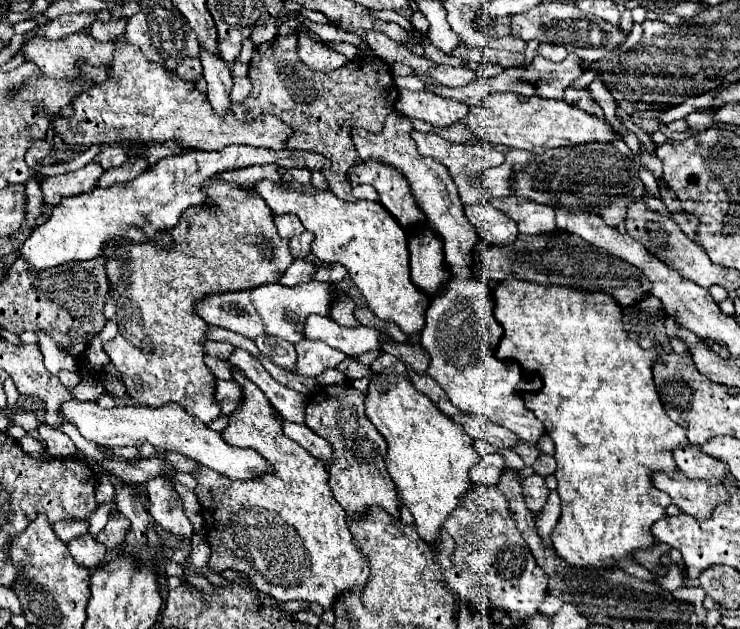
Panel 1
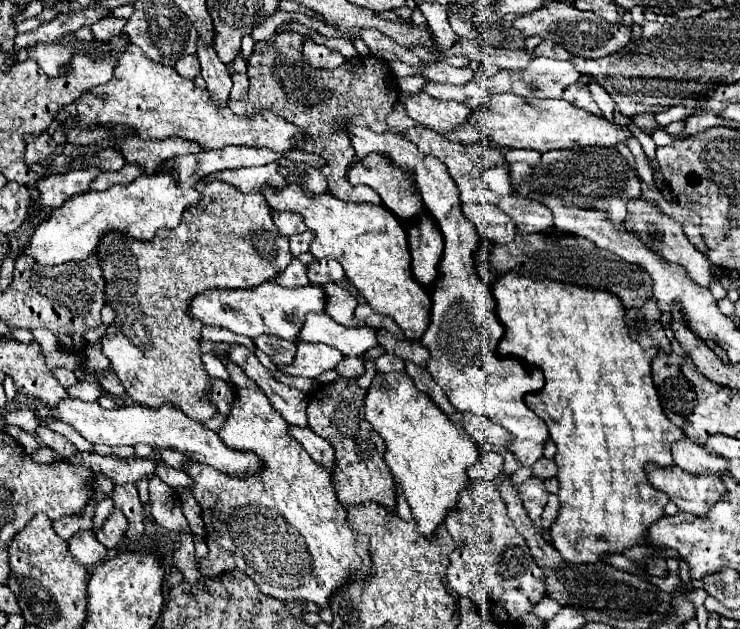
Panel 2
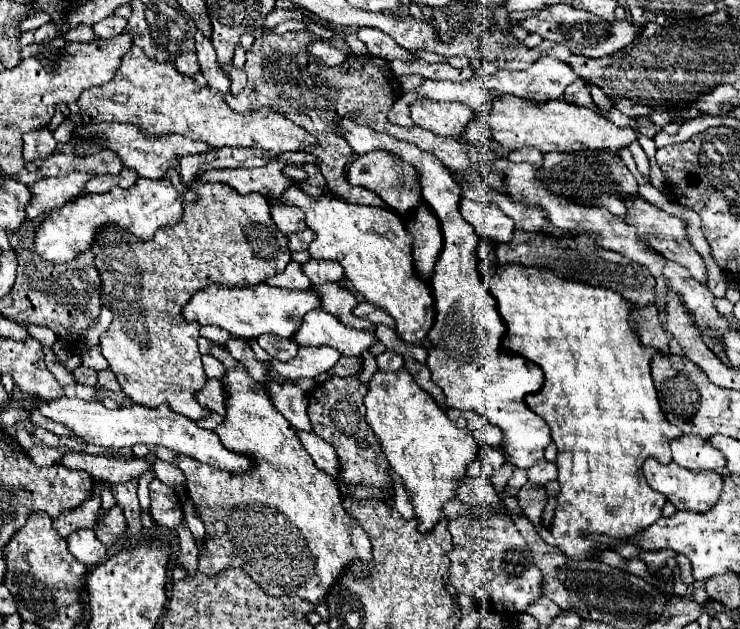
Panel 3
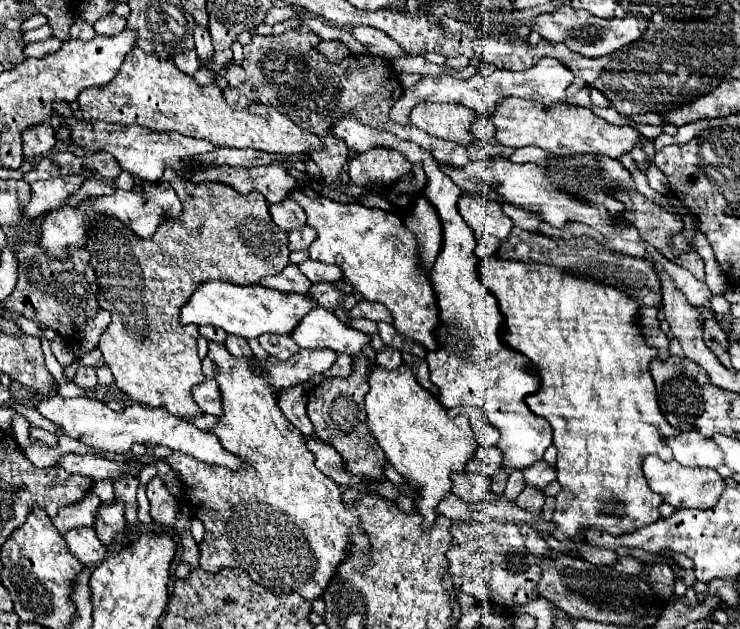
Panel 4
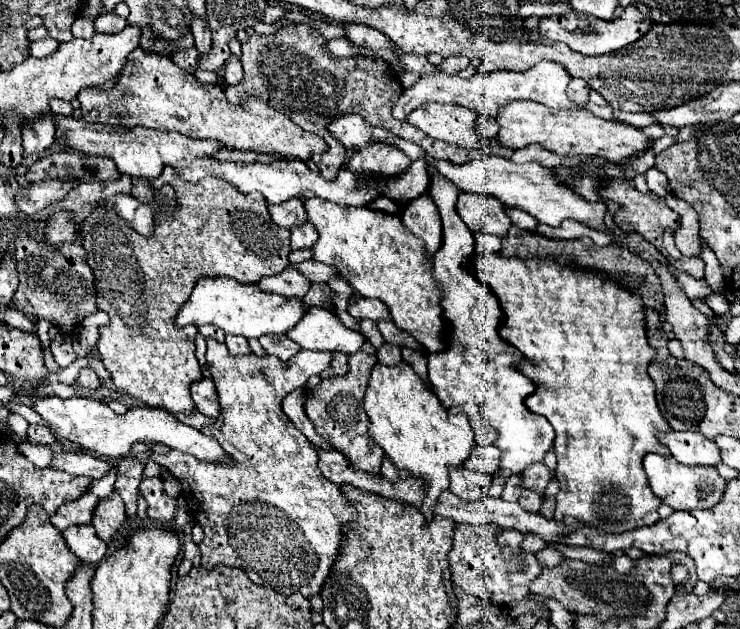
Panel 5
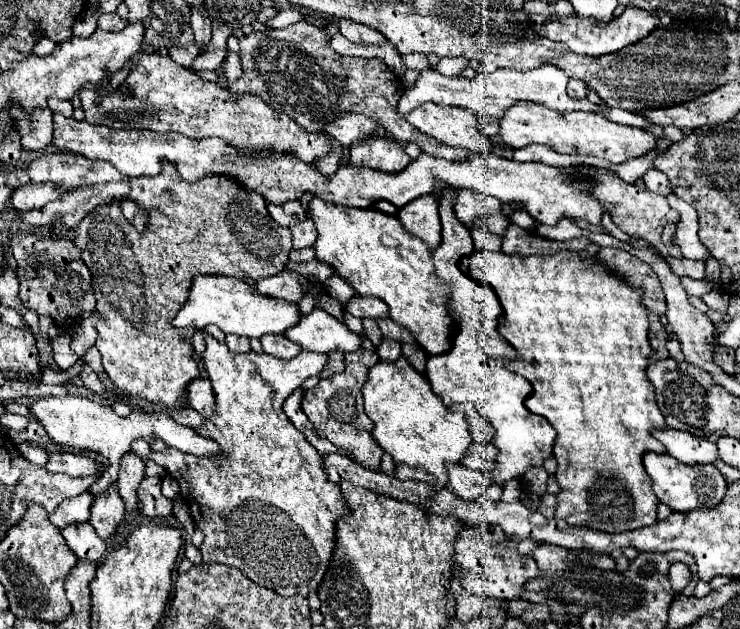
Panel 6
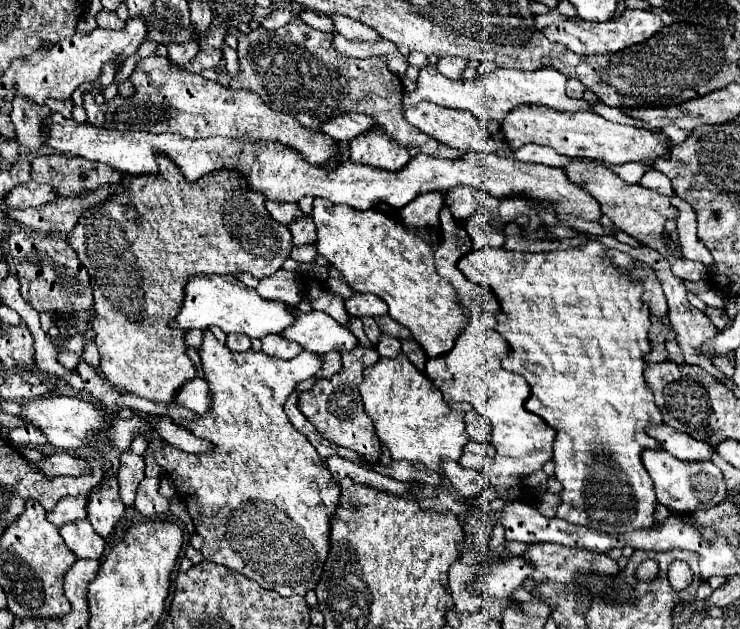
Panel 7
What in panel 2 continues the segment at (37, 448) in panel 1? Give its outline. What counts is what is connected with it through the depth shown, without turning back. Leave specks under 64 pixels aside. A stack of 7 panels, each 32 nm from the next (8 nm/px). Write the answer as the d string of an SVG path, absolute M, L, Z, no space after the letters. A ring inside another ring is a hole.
M22 432L22 434L20 434L18 442L20 442L20 446L24 448L24 452L26 452L26 454L32 454L32 452L36 452L36 450L40 448L40 444L36 442L36 438L34 438L34 436L30 436L30 434L26 434L26 432Z

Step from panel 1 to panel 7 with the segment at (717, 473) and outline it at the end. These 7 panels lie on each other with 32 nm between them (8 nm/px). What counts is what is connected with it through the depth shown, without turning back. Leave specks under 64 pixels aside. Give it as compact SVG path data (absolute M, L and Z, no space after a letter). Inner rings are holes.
M668 426L648 428L648 434L656 438L666 452L670 452L672 456L684 462L704 462L704 460L710 460L712 454L716 454L716 448L712 448L712 444L704 440L696 440L686 432L680 432Z

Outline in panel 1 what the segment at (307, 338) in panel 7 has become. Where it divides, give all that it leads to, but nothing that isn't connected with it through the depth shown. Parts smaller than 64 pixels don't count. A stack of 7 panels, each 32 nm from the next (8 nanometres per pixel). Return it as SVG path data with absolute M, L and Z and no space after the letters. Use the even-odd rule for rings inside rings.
M308 316L304 334L308 340L322 340L346 356L358 356L370 350L382 350L380 328L344 328L326 316Z

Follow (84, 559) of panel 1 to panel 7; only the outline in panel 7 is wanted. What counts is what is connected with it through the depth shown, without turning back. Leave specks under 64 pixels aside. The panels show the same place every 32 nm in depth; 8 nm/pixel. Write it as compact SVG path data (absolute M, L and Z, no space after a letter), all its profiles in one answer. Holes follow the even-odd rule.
M80 520L76 524L66 524L60 528L60 534L66 542L66 546L78 556L78 558L92 558L100 560L106 548L106 542L94 532L92 524L88 520Z

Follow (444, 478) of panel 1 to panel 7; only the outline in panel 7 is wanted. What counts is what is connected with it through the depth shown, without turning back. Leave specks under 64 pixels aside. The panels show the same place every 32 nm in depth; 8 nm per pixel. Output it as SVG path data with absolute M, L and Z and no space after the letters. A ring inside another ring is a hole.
M398 354L392 360L380 358L374 366L366 368L360 394L364 410L374 422L376 436L380 444L390 450L392 460L422 462L428 470L440 474L444 480L446 476L442 462L460 460L464 446L470 442L464 414L450 410L442 394L434 390L432 382L418 372L404 354Z

